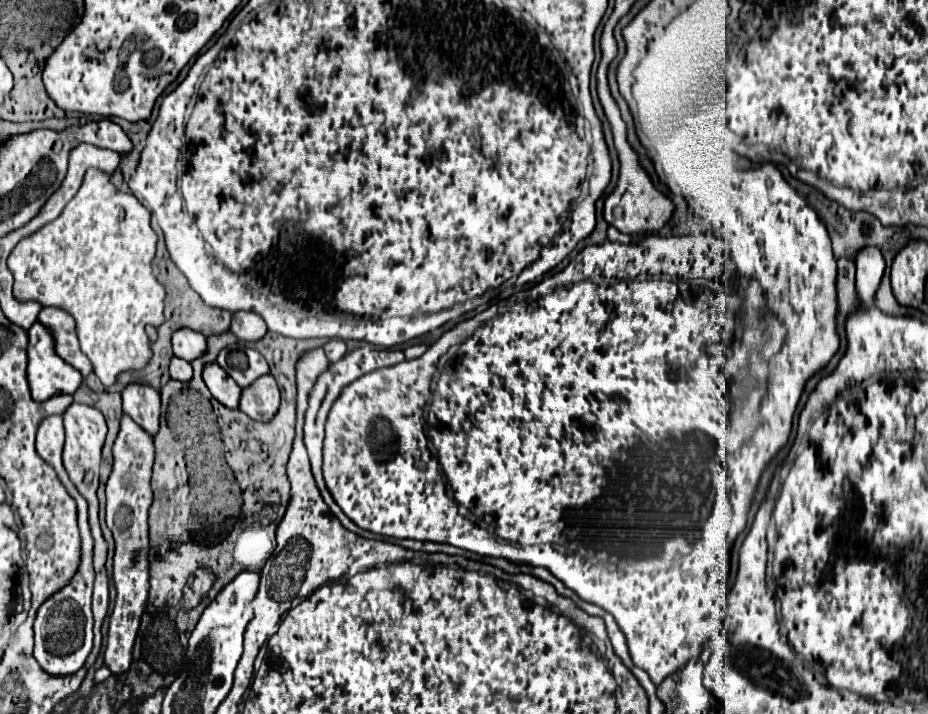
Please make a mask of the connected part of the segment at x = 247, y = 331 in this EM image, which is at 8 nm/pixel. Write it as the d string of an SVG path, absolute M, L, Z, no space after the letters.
M240 311L232 315L232 325L230 331L240 339L240 341L256 341L264 337L266 325L264 319L258 313L252 311Z

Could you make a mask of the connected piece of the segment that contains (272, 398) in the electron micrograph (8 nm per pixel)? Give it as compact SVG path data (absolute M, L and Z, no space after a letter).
M270 373L260 377L260 381L254 381L248 385L248 389L242 389L240 397L240 411L244 411L252 419L270 421L280 405L280 391Z

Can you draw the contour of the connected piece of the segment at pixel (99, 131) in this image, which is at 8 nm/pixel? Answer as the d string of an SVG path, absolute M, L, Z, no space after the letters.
M110 119L88 121L82 127L74 127L72 133L76 135L78 143L92 143L92 145L112 149L118 153L126 153L128 149L132 149L132 143L126 137L126 133Z

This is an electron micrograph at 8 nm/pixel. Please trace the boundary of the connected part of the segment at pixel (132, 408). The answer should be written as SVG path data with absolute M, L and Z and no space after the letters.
M128 383L122 391L124 413L130 415L150 435L156 435L160 423L160 393L150 385Z

